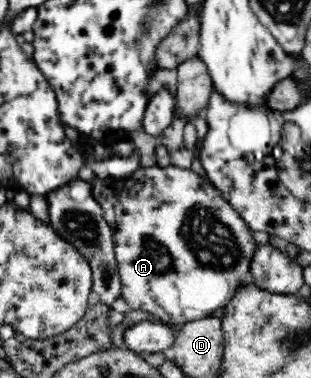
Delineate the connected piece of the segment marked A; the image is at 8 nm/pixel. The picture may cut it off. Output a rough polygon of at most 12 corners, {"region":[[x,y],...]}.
{"region":[[193,170],[88,182],[121,297],[182,326],[251,282],[253,230]]}

